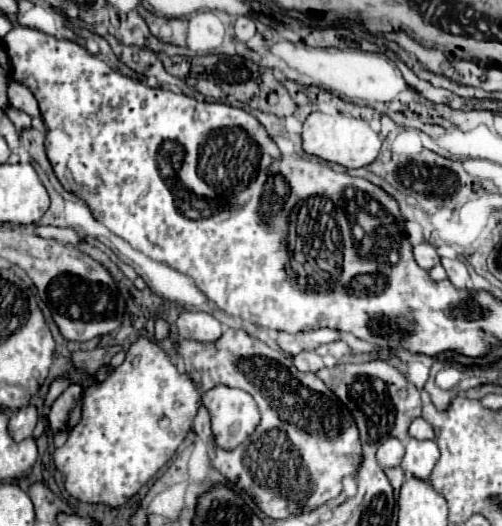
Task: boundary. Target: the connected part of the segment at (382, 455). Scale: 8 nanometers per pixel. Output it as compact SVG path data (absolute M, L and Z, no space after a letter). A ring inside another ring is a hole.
M391 437L391 439L387 439L379 447L379 451L377 451L377 463L381 467L397 467L401 463L403 455L405 455L405 445L399 439Z

